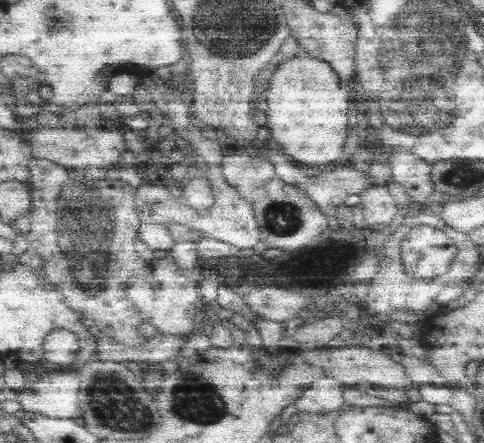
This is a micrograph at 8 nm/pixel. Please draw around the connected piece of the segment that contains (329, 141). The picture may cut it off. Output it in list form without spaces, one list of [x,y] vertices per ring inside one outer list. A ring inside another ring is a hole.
[[[314,57],[290,58],[279,64],[274,76],[271,76],[266,90],[268,98],[268,126],[272,130],[274,140],[286,150],[288,158],[294,158],[302,164],[310,164],[314,168],[334,165],[334,158],[342,153],[343,144],[347,142],[346,120],[350,112],[351,101],[348,92],[342,92],[343,83],[339,74],[326,60]]]

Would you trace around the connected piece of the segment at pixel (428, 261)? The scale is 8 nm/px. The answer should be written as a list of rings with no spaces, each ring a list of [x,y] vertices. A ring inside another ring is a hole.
[[[420,225],[409,230],[404,243],[402,244],[402,259],[408,267],[408,273],[416,277],[440,276],[448,270],[448,264],[456,256],[456,248],[450,242],[450,238],[444,234],[444,231],[433,226]]]

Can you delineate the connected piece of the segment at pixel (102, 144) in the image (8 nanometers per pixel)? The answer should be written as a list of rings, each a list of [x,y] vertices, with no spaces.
[[[38,126],[30,129],[27,140],[29,155],[36,159],[44,159],[81,173],[87,173],[92,178],[106,178],[107,172],[121,164],[120,154],[126,150],[122,132],[114,130],[70,130],[72,126],[54,128]]]

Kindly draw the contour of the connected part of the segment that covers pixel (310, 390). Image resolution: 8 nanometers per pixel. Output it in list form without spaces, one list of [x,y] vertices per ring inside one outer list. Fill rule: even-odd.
[[[317,376],[300,394],[297,410],[323,413],[338,410],[344,406],[344,392],[349,384],[335,376]]]

